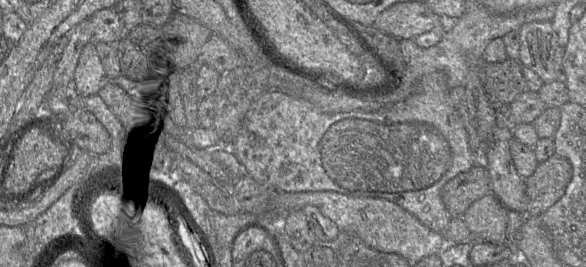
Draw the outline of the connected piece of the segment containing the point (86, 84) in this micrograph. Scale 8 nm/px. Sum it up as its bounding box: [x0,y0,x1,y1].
[74,42,107,96]

